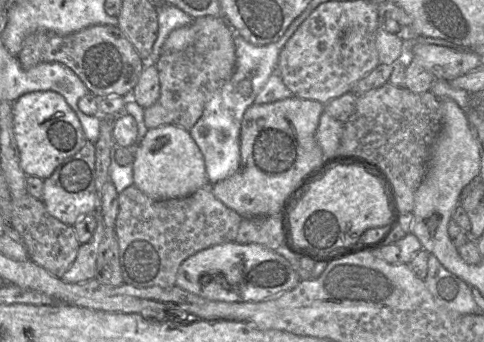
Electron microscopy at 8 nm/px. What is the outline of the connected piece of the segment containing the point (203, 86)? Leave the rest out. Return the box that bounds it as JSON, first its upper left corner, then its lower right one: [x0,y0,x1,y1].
[144,17,236,131]

